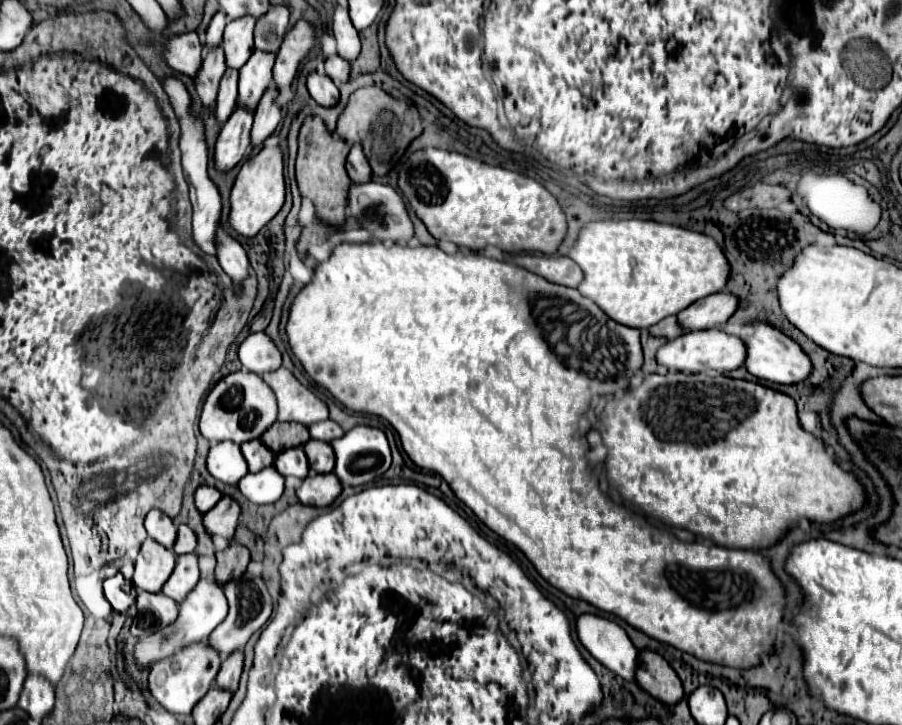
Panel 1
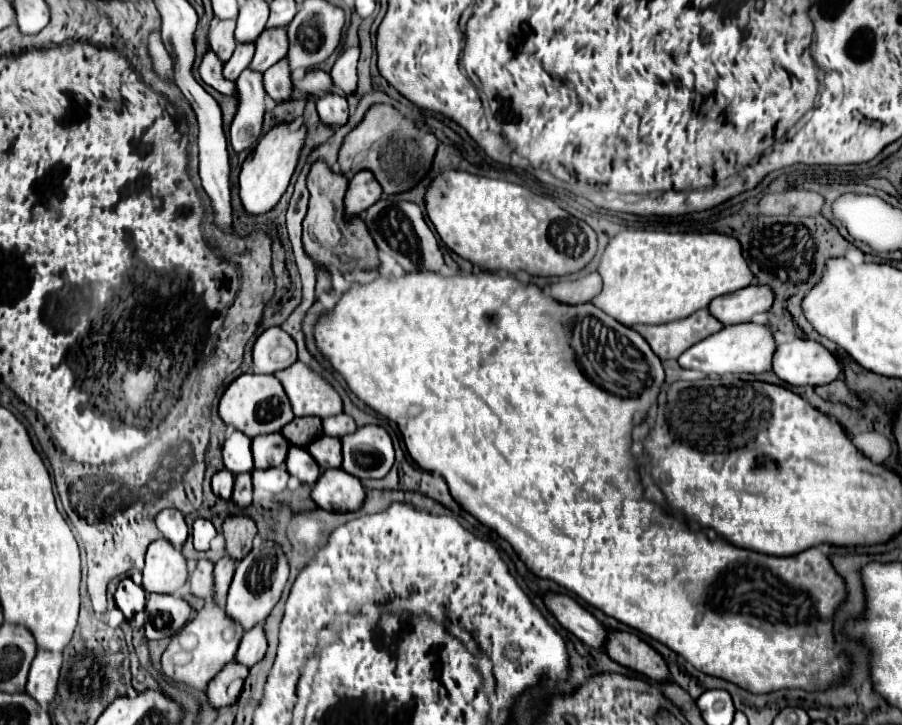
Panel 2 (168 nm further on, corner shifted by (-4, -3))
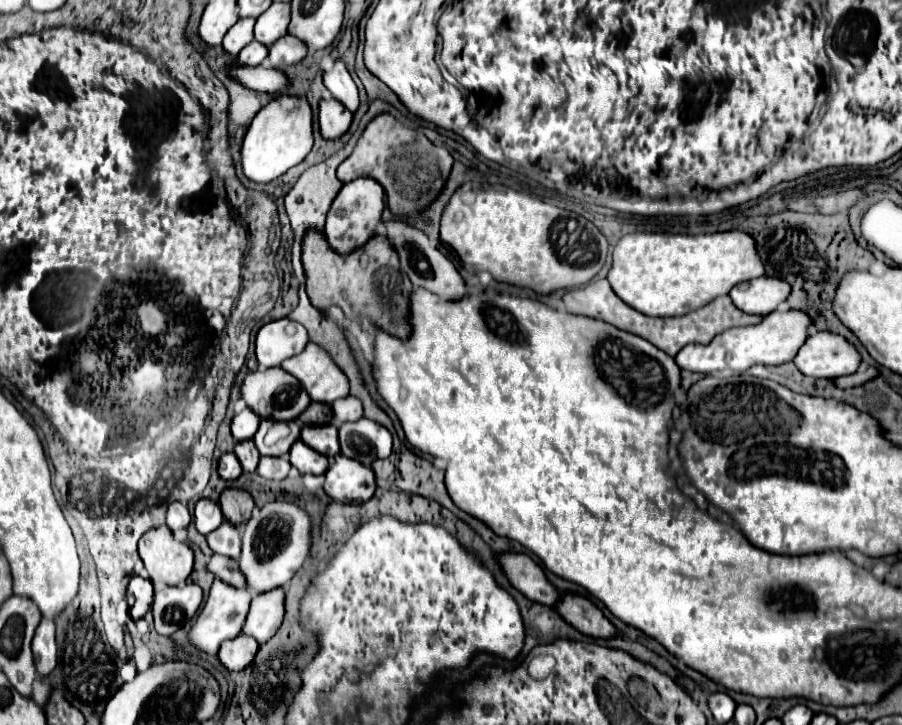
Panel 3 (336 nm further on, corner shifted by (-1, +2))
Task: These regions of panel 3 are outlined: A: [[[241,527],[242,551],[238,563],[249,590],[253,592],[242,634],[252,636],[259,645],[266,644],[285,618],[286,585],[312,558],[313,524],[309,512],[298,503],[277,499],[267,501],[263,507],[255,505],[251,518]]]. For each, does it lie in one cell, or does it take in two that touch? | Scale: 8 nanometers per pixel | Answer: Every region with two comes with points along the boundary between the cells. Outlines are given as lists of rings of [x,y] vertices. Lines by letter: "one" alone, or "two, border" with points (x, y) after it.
A: two, border (285, 586), (278, 586), (253, 594)

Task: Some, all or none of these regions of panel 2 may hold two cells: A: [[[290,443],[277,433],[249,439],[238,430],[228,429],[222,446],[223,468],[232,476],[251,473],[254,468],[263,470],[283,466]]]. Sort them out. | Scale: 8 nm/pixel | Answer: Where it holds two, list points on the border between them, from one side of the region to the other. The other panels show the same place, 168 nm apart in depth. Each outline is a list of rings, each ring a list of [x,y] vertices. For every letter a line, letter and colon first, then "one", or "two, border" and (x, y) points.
A: two, border (251, 440), (252, 463), (255, 467)

